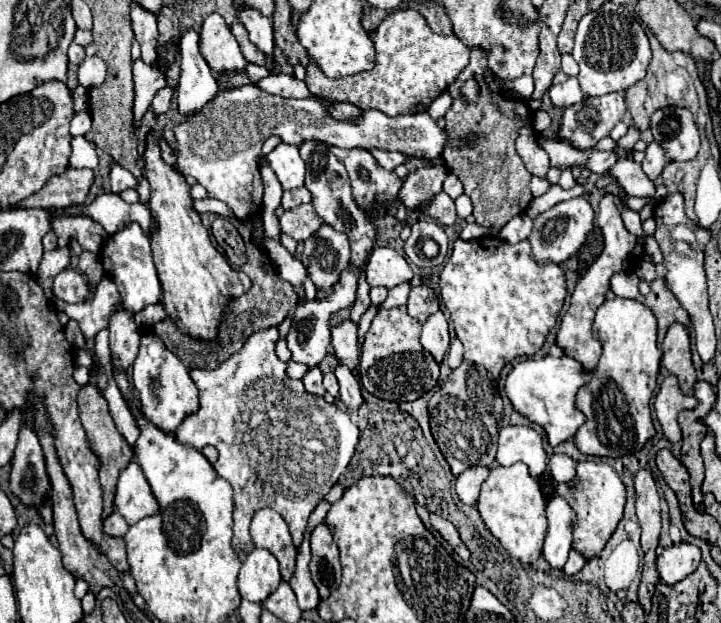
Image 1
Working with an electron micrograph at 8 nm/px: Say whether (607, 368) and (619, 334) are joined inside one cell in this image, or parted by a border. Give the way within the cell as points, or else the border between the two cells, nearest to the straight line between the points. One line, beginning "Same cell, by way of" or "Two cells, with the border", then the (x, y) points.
Same cell, by way of (621, 351)

